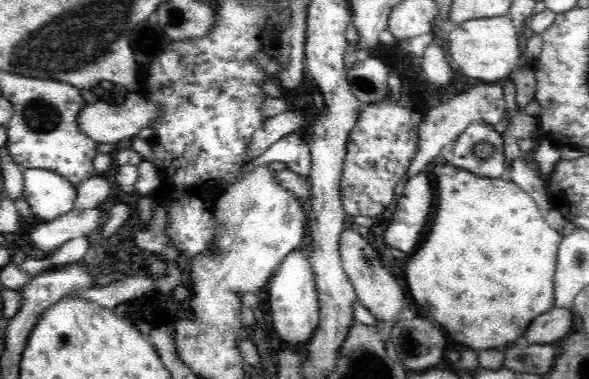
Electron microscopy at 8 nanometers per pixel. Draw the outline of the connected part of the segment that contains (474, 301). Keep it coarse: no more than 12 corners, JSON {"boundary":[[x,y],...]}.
{"boundary":[[463,168],[405,264],[472,350],[554,308],[563,236],[515,182]]}

